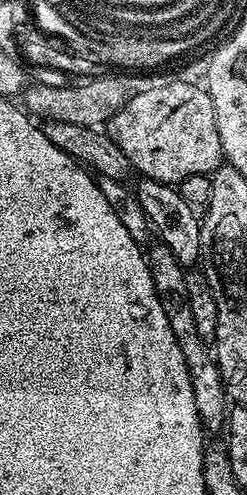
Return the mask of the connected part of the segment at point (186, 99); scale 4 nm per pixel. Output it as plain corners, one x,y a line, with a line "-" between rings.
175,81
172,85
159,85
156,89
132,92
127,102
117,110
109,122
109,134
114,143
125,153
136,174
149,181
164,181
166,185
182,183
193,175
210,175
224,164
221,135
217,135
217,119
213,99
202,84
190,85
187,81

